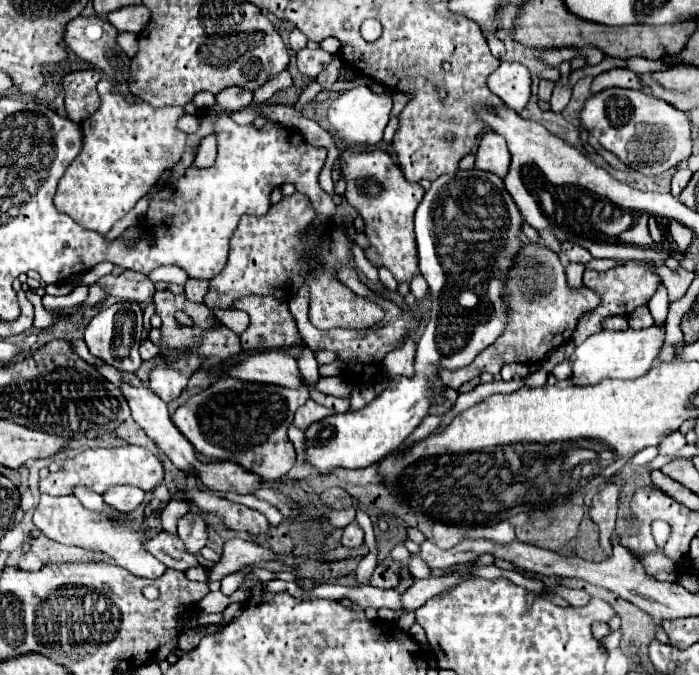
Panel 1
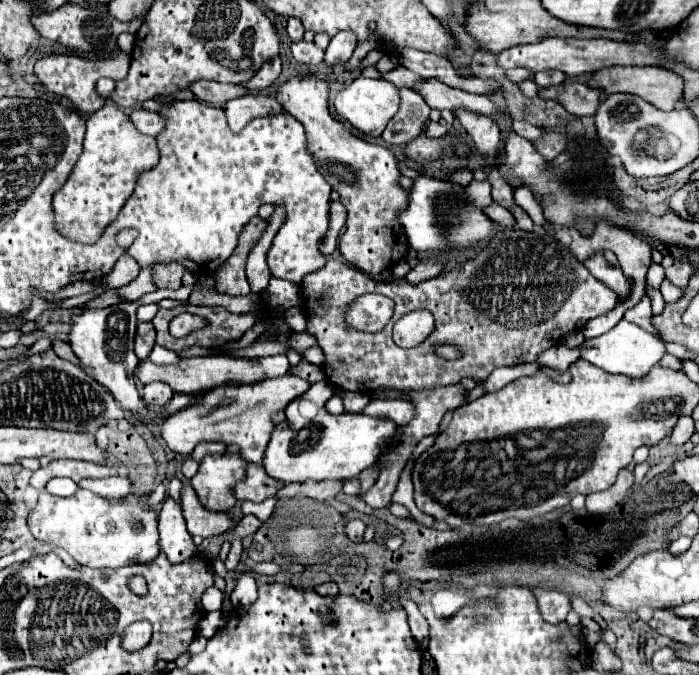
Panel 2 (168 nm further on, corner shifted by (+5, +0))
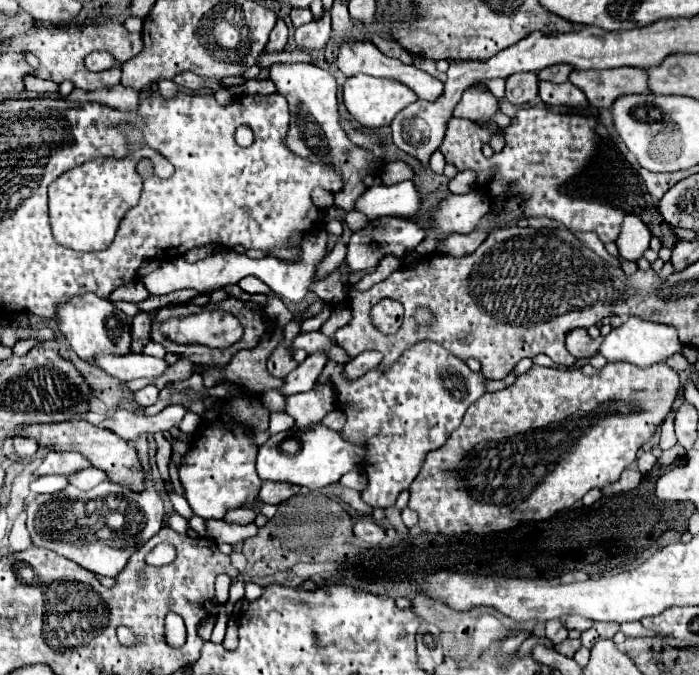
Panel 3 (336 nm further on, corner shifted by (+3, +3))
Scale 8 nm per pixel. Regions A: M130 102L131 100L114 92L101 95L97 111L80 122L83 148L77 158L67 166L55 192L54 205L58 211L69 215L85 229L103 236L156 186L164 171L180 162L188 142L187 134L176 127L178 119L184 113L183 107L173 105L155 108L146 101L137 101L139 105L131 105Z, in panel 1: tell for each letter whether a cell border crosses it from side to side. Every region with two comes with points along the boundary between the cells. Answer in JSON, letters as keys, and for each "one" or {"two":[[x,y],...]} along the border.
{"A":"one"}

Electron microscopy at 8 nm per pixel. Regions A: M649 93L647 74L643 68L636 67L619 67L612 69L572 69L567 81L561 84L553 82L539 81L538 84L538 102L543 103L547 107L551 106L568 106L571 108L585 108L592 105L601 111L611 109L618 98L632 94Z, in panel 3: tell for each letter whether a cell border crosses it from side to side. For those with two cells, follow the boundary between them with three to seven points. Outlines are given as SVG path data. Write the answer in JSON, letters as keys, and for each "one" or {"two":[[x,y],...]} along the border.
{"A":{"two":[[567,81],[569,80],[573,83],[585,95],[589,104]]}}

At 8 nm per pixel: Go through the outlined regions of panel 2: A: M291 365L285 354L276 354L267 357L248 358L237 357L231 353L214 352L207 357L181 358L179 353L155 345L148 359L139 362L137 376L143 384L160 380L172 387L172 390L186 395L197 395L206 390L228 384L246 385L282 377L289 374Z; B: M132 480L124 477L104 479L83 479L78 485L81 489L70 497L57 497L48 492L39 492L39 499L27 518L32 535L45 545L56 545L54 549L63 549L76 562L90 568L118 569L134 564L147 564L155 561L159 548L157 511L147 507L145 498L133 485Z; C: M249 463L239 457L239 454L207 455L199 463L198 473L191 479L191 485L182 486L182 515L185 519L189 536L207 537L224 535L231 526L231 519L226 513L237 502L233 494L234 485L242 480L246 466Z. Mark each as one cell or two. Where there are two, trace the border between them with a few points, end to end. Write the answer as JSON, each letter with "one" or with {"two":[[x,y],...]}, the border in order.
{"A":{"two":[[181,358],[176,365],[163,366],[159,366],[147,359]]},"B":{"two":[[133,486],[122,499],[106,499],[92,490],[81,488]]},"C":{"two":[[191,485],[199,502],[206,509],[225,512]]}}

